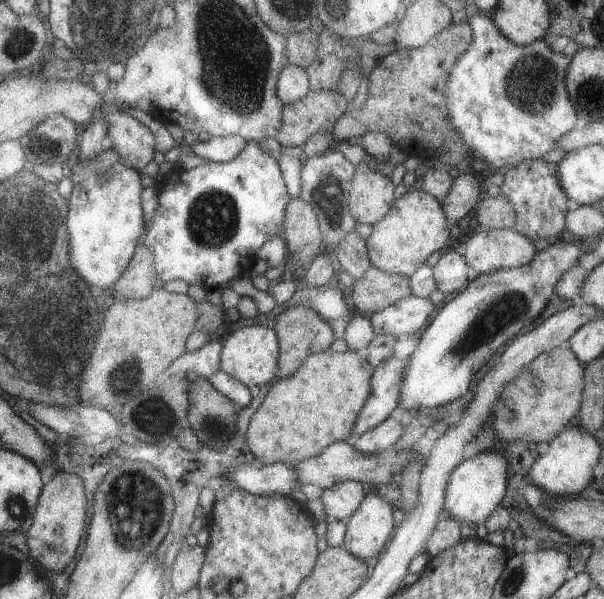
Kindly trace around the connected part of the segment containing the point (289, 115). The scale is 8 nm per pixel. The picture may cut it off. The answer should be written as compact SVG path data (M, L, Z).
M310 90L302 99L283 104L281 126L276 139L282 146L296 147L304 145L315 133L332 134L336 120L347 111L348 102L342 93L336 90Z

